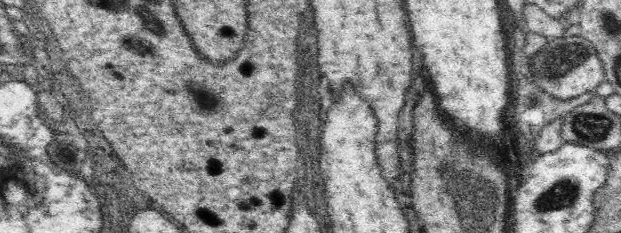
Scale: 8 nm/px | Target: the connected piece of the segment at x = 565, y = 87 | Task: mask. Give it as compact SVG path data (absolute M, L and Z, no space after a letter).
M582 35L550 39L529 61L529 79L543 92L557 100L578 98L605 82L604 68L593 44Z

